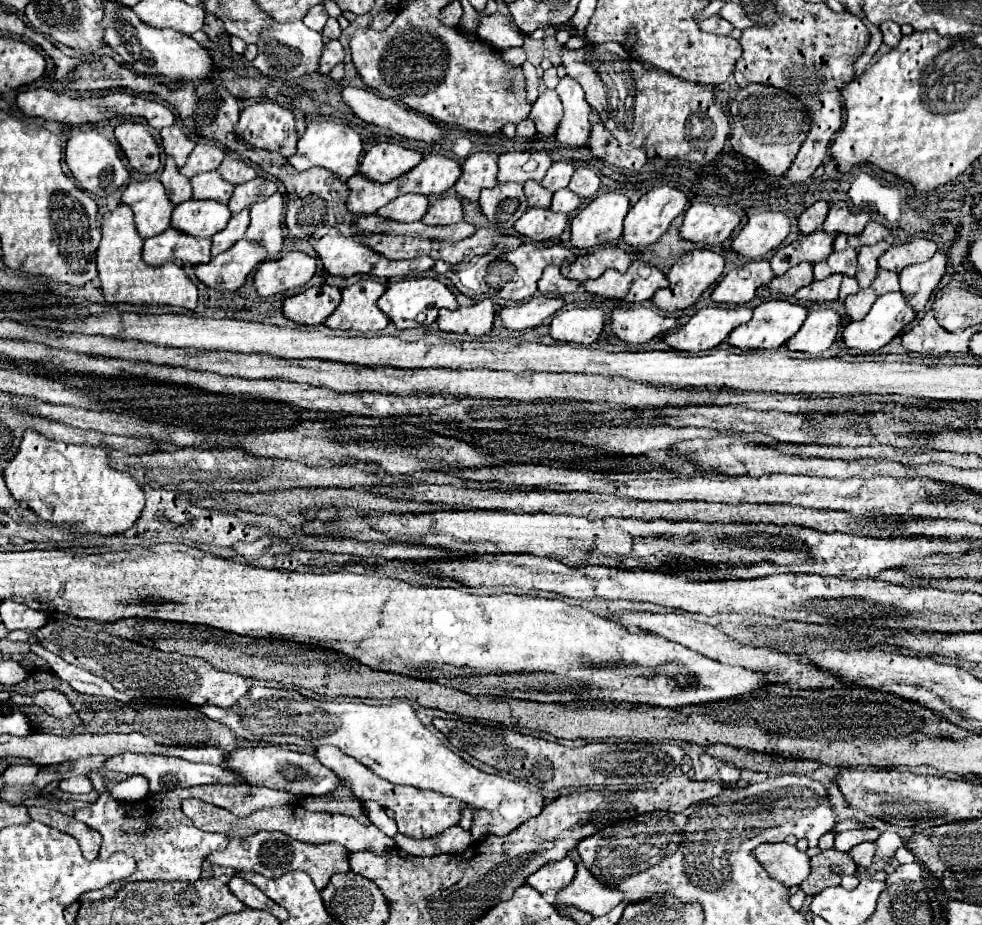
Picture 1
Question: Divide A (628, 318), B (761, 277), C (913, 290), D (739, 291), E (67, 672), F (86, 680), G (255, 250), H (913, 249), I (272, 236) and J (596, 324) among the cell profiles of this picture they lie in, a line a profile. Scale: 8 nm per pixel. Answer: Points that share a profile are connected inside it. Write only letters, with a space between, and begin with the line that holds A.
A
B D
C
E F
G
H
I
J

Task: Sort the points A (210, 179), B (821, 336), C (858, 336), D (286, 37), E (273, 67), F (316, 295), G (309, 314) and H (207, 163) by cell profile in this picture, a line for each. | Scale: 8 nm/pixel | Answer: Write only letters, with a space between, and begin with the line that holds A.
A
B
C
D E
F G
H

